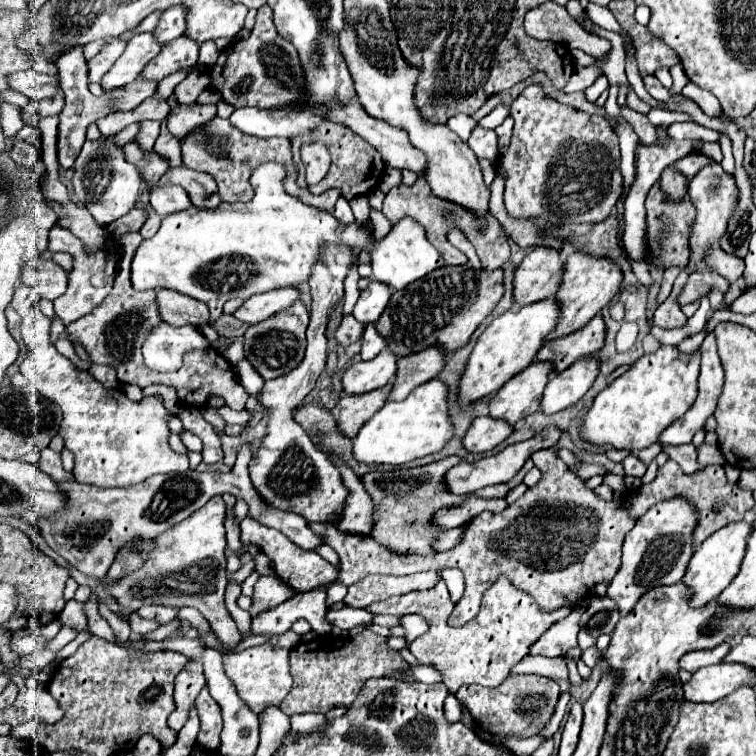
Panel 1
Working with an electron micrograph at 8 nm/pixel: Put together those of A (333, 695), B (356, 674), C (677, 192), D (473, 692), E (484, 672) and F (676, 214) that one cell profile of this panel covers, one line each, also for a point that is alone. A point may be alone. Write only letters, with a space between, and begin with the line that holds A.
A B
C
D
E
F

